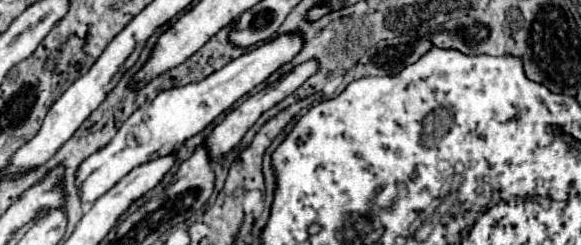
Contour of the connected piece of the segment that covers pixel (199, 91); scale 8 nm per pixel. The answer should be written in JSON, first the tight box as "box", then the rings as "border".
{"box":[77,32,303,202],"border":[[[285,32],[273,40],[267,40],[259,48],[243,54],[241,58],[229,62],[219,72],[213,72],[201,82],[187,84],[181,88],[163,90],[149,106],[141,106],[135,110],[129,120],[119,128],[115,138],[101,148],[97,154],[89,156],[77,170],[77,188],[83,202],[95,202],[107,190],[111,190],[125,174],[133,168],[169,154],[183,140],[203,132],[217,116],[229,110],[239,98],[251,92],[257,84],[265,82],[273,72],[289,64],[303,48],[303,34],[301,32]]]}

